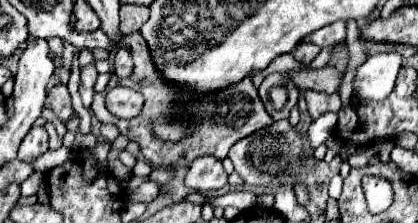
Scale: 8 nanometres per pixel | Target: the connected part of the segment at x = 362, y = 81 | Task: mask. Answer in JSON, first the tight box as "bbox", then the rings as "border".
{"bbox":[352,53,402,101],"border":[[[378,53],[368,57],[366,63],[356,69],[352,93],[360,93],[362,101],[386,99],[394,89],[400,67],[402,57],[398,53]]]}

